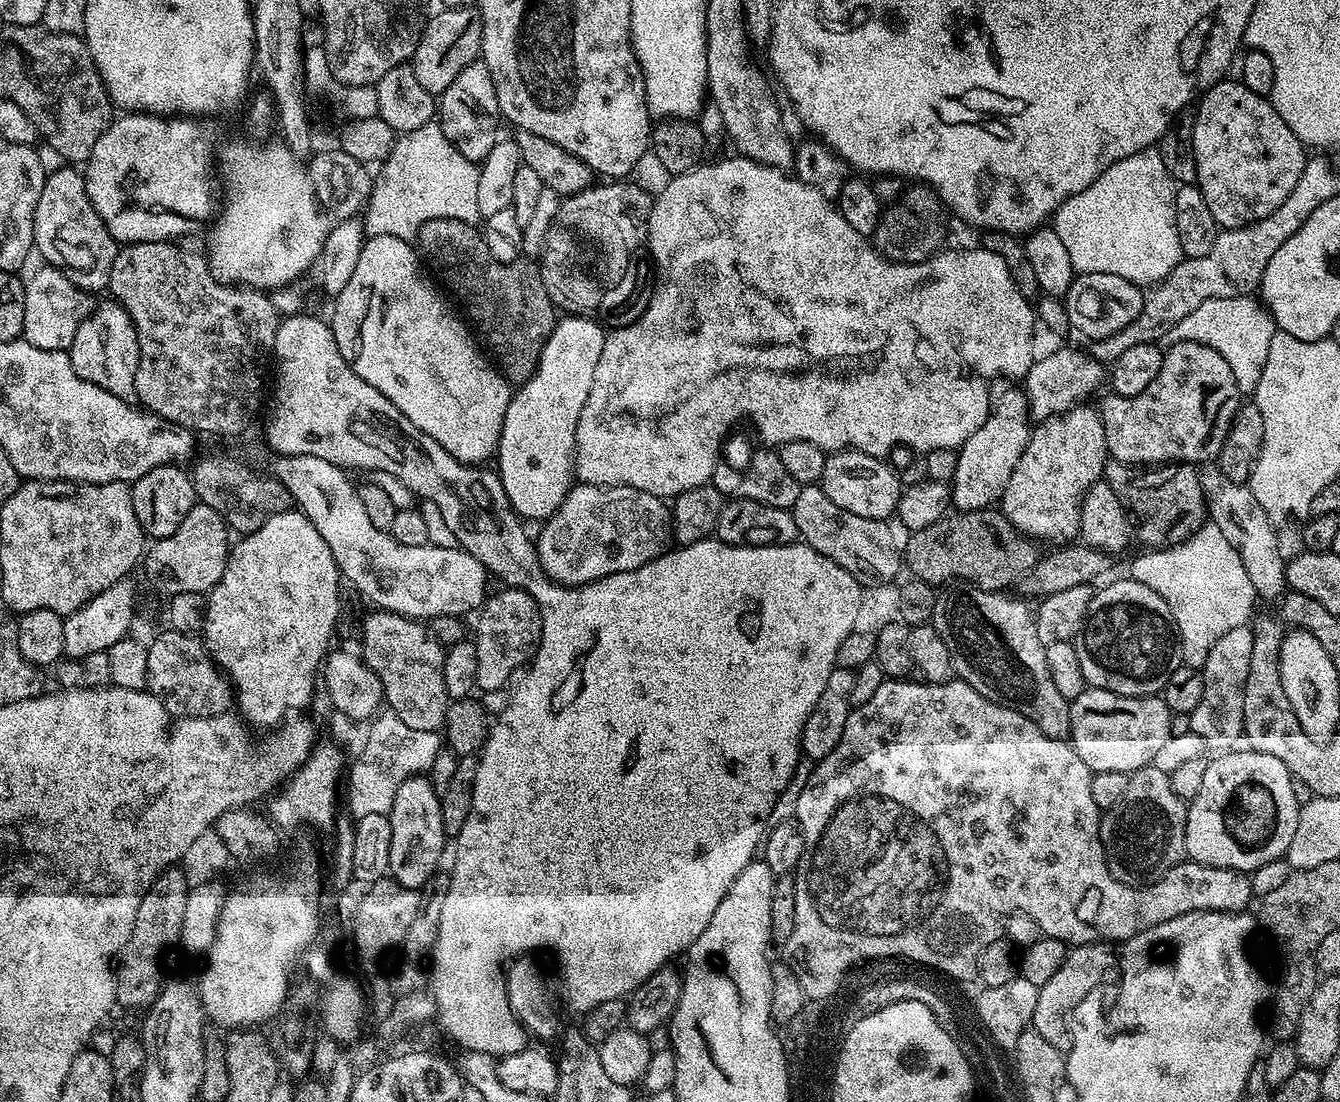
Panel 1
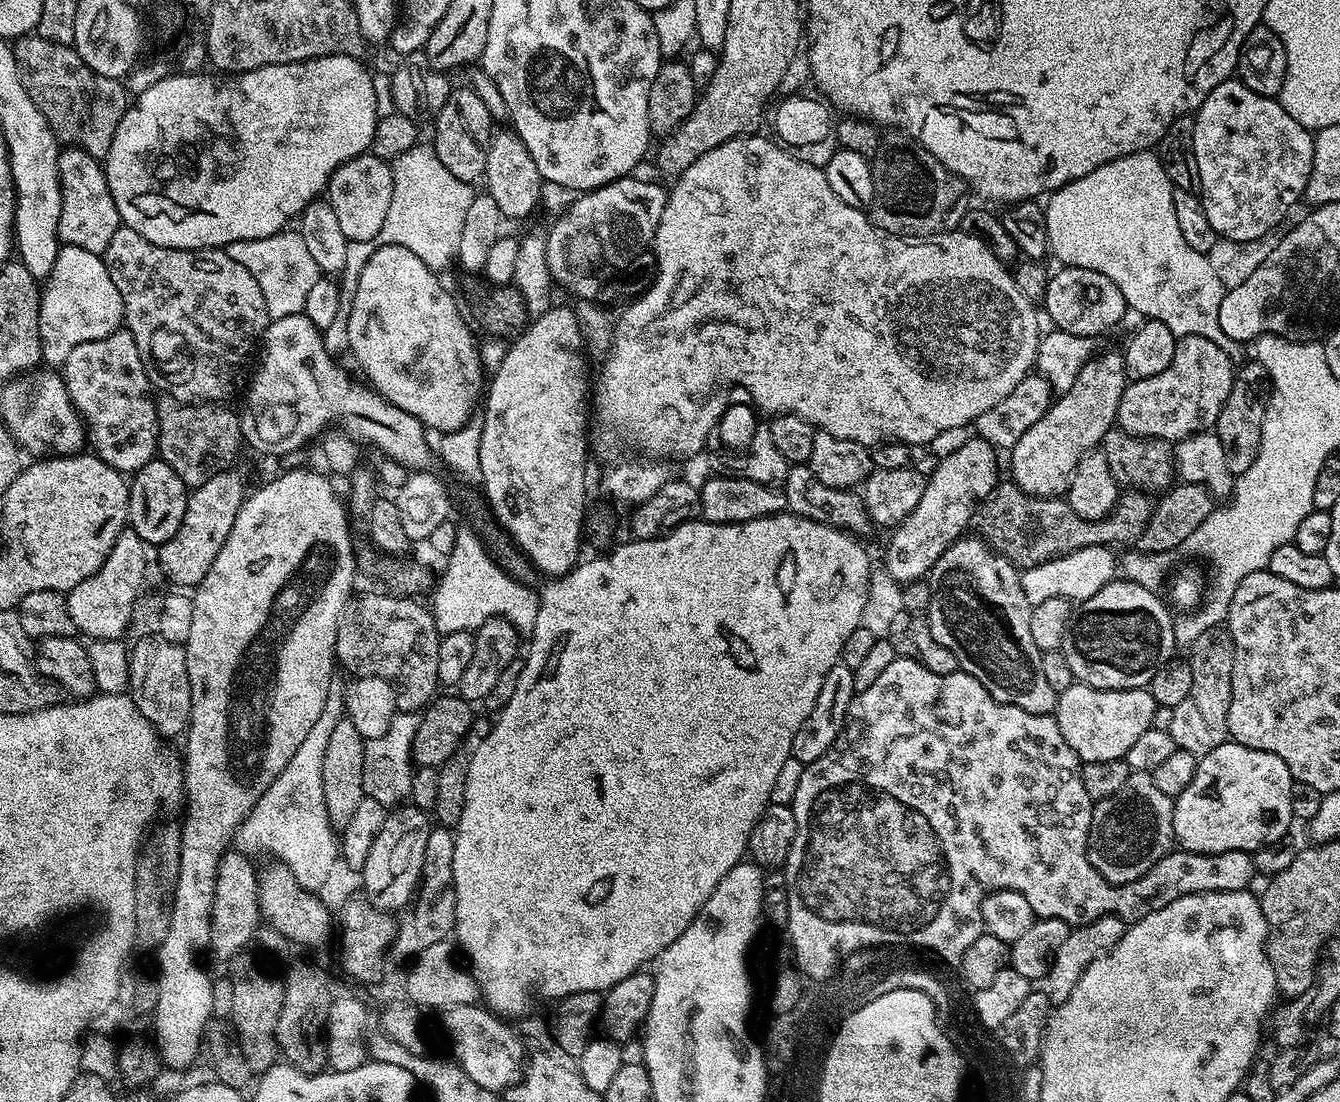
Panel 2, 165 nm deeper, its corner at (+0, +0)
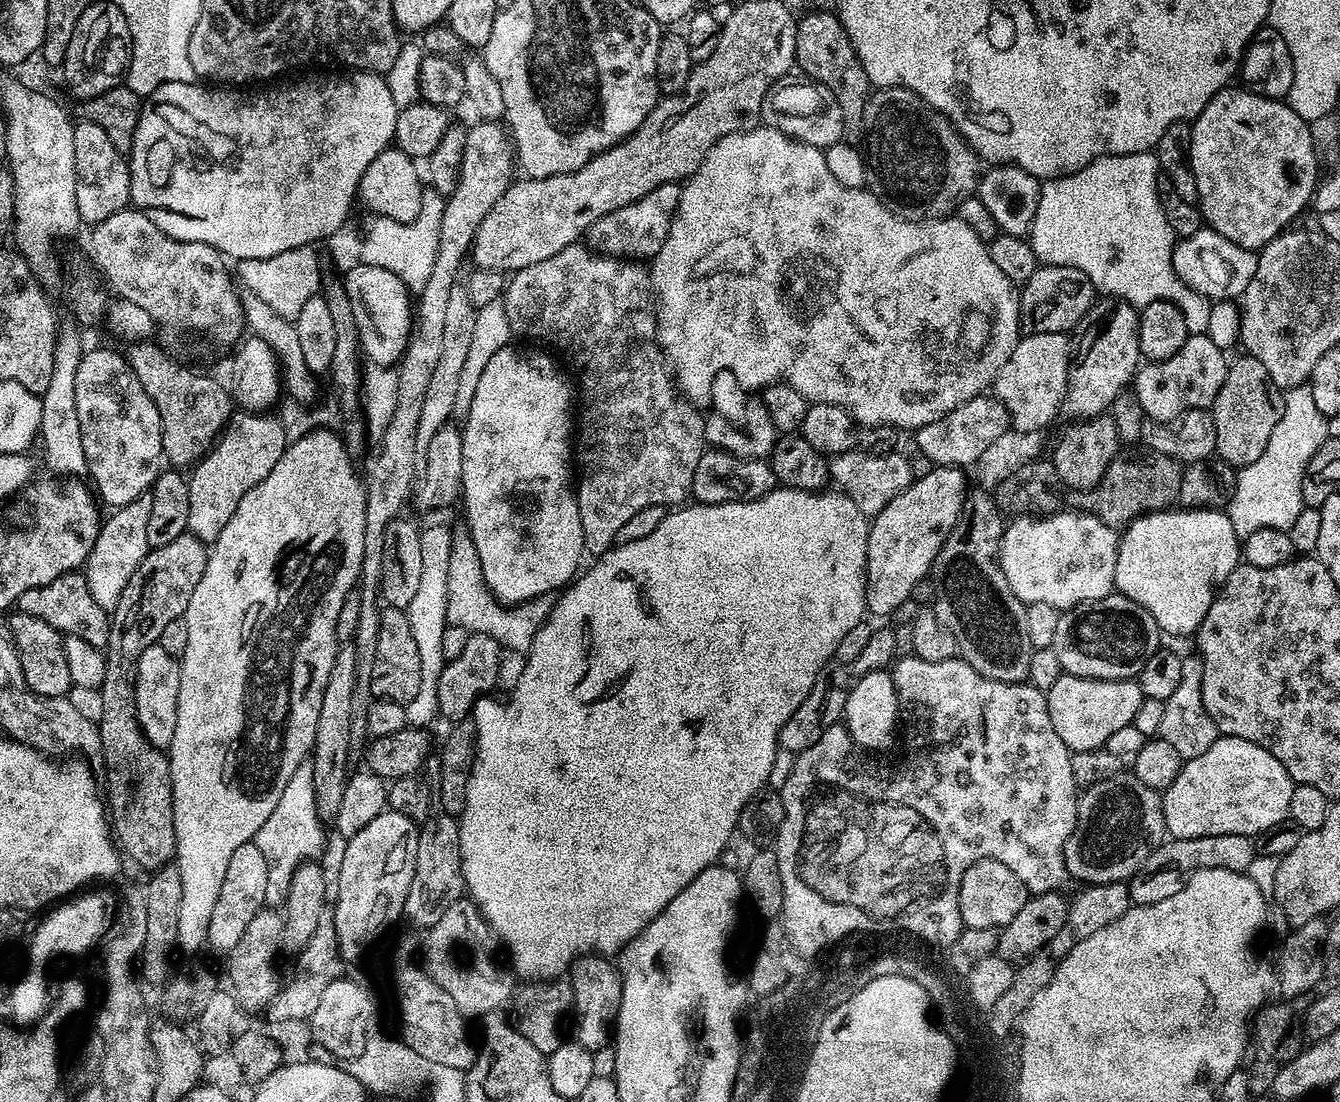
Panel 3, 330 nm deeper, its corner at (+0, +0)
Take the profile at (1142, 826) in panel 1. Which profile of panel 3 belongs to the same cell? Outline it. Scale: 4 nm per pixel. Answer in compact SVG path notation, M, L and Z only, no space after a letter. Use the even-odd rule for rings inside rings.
M1124 774L1098 782L1083 789L1078 800L1076 829L1064 848L1068 875L1088 886L1127 882L1165 839L1161 793Z

